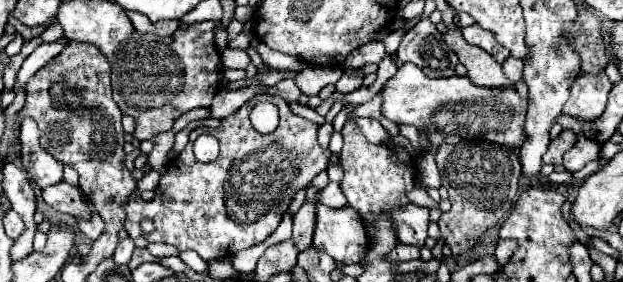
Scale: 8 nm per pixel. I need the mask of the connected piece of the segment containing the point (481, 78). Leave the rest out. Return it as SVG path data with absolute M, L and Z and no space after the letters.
M458 27L448 29L444 33L444 41L458 55L460 63L468 69L468 77L476 85L480 85L480 87L496 87L496 89L514 87L514 83L504 75L502 65L490 53L486 53L484 49L468 45Z

